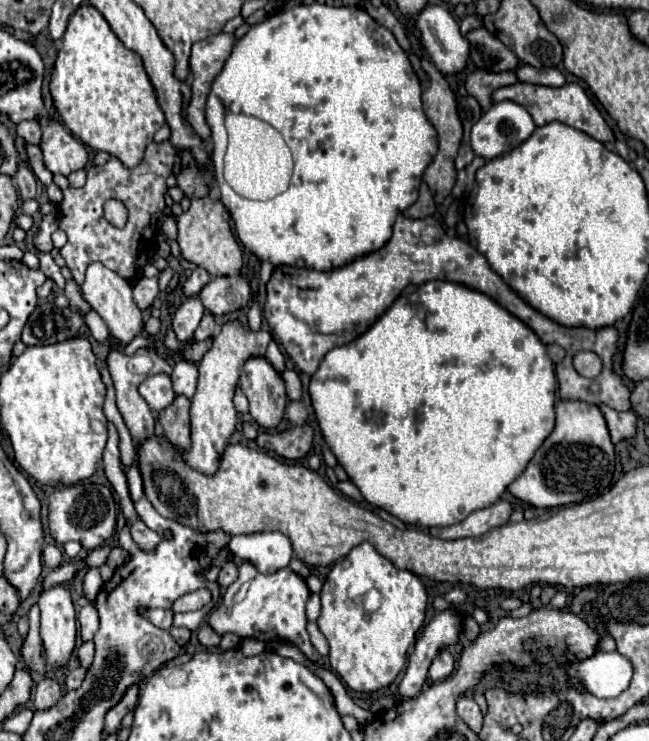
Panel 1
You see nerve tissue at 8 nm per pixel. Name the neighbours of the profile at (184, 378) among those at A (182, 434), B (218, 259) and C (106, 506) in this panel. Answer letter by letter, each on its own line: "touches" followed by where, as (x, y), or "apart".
A: touches (183, 395)
B: apart
C: apart

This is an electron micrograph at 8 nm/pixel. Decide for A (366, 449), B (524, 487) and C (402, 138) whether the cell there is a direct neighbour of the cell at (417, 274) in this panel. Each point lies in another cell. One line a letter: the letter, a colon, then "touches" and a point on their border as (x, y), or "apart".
A: touches (493, 299)
B: touches (579, 400)
C: touches (350, 261)

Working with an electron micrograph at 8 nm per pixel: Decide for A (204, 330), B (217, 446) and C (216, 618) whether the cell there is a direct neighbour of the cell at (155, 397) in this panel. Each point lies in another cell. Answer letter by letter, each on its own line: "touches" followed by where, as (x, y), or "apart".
A: apart
B: apart
C: apart

